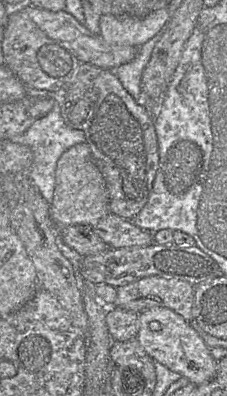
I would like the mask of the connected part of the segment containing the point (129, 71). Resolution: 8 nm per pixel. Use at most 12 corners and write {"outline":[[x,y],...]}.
{"outline":[[167,26],[138,48],[135,58],[114,69],[137,102],[141,77],[154,45]]}

